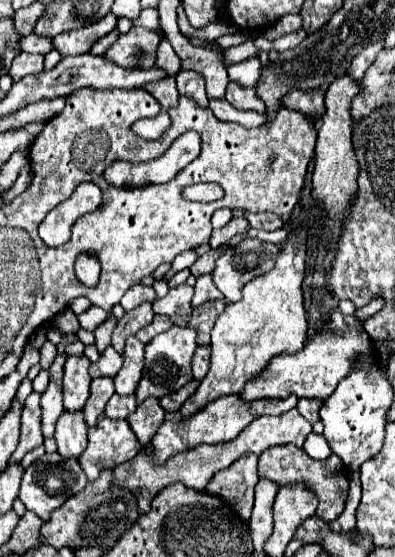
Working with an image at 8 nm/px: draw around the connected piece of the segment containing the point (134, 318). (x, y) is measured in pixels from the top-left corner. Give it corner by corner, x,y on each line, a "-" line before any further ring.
143,302
139,304
137,308
129,310
123,314
123,318
117,322
117,328
113,332
113,348
117,352
123,352
123,346
125,346
125,340
127,336
135,334
139,328
151,324
153,320
153,308
151,308
151,302

